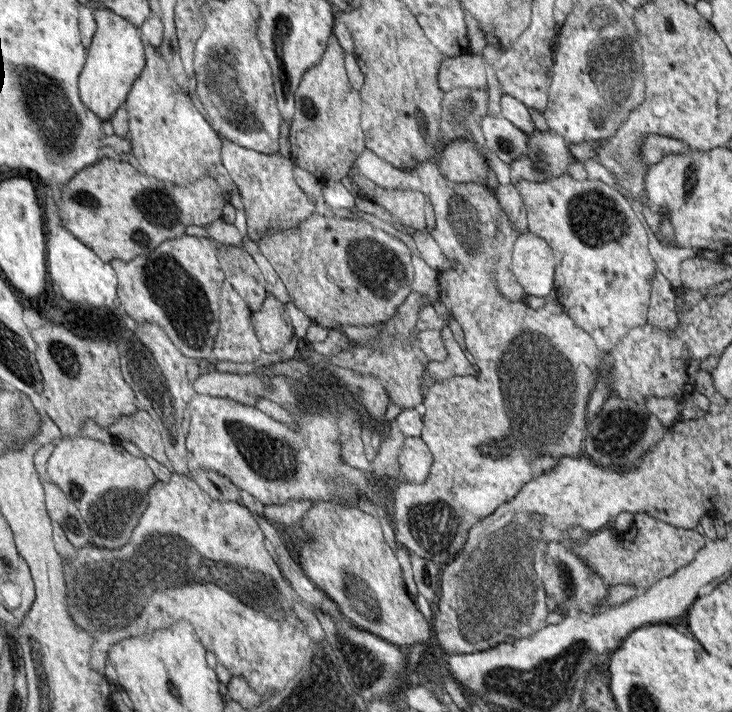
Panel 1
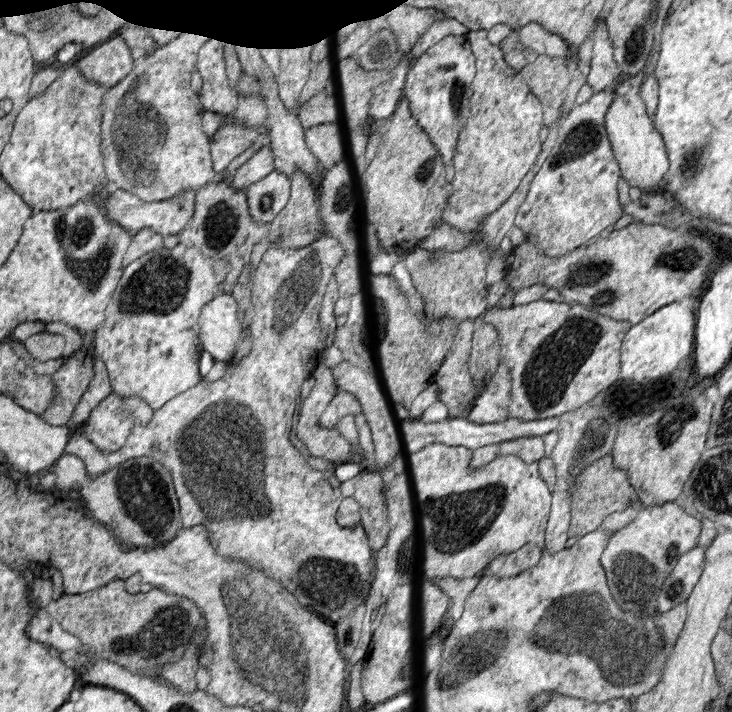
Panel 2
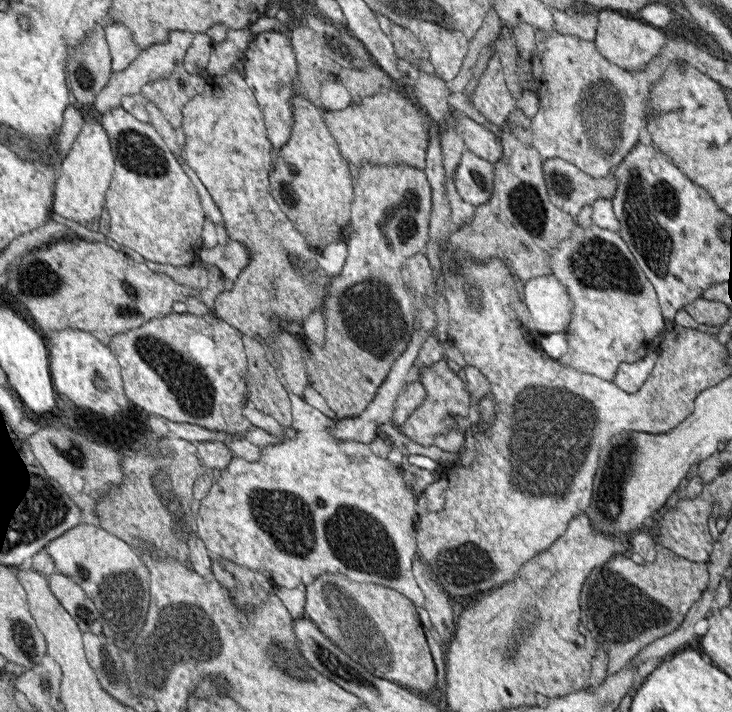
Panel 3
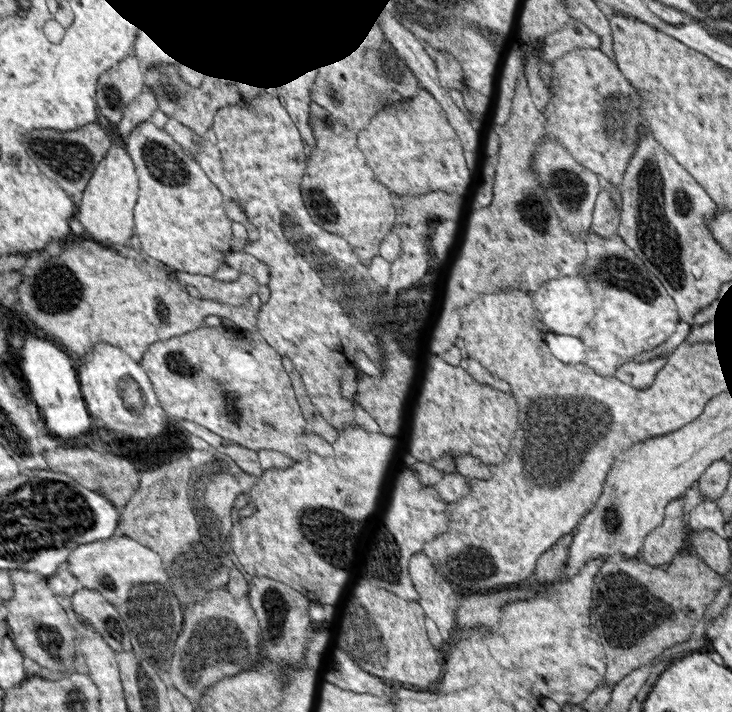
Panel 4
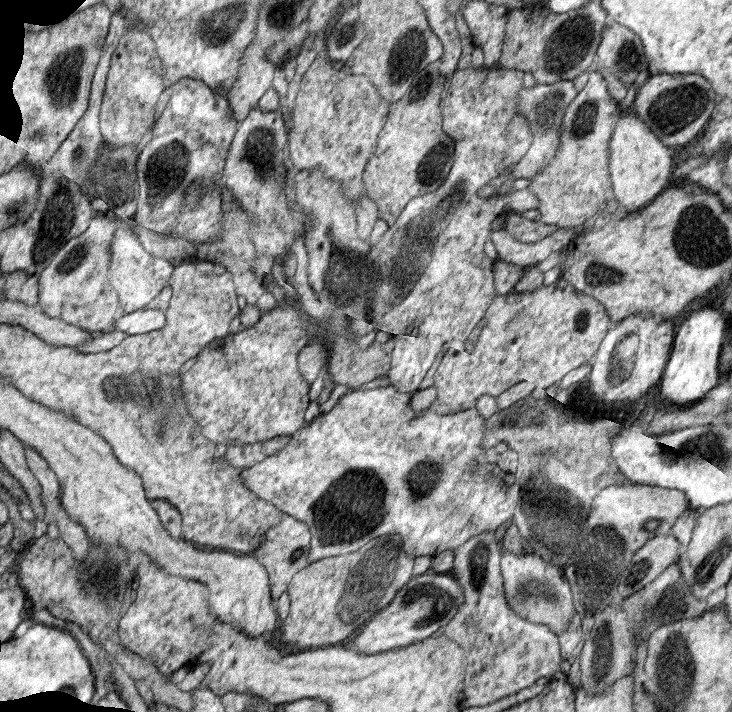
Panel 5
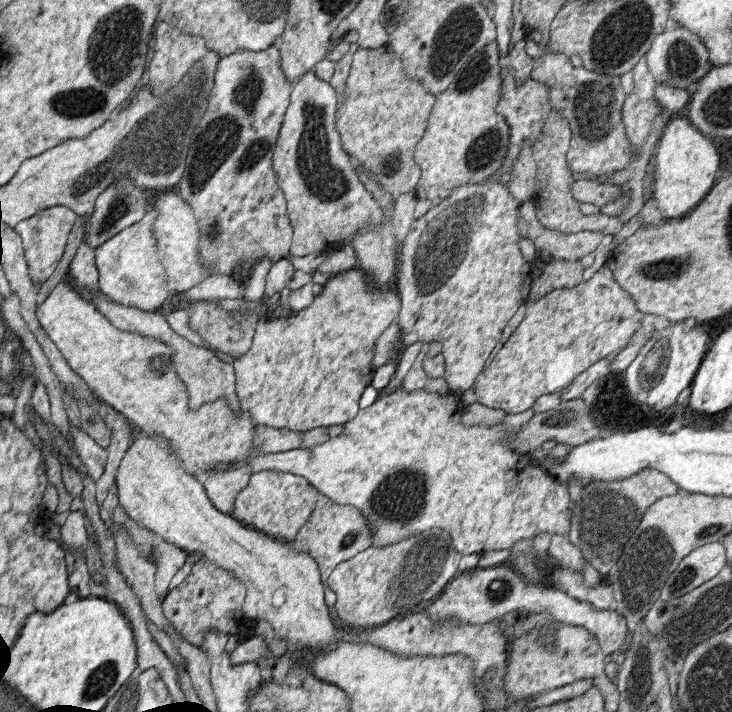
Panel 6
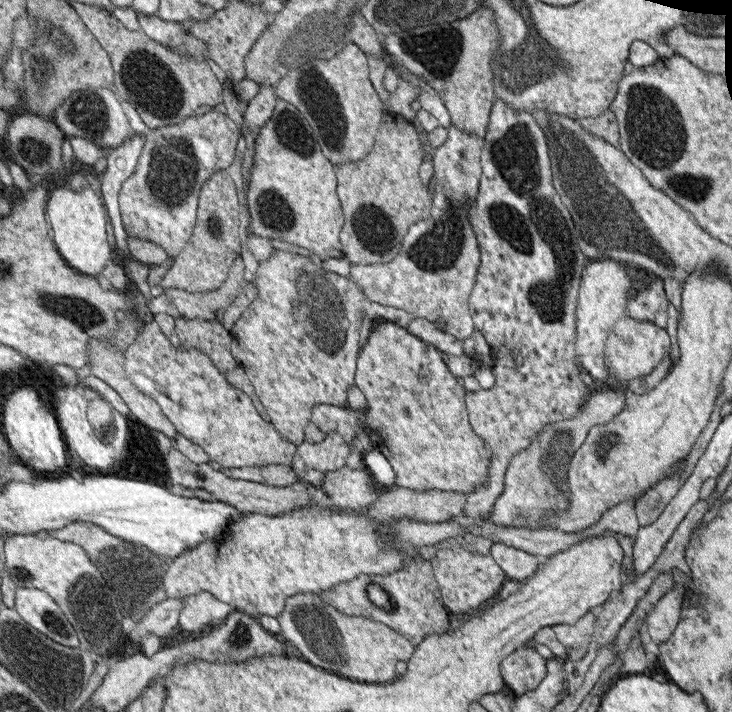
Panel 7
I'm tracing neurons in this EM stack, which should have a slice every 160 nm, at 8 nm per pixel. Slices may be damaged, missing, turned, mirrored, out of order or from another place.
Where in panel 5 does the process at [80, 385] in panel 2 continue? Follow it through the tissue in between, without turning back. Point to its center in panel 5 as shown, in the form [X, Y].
[129, 396]

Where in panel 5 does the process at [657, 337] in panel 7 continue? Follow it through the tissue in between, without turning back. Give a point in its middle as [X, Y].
[74, 287]

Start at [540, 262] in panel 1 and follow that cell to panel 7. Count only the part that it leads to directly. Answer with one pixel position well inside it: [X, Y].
[604, 287]

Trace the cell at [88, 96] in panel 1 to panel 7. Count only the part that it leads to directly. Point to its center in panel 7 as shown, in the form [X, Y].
[80, 219]

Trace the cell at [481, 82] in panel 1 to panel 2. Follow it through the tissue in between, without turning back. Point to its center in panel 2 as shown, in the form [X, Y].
[328, 142]

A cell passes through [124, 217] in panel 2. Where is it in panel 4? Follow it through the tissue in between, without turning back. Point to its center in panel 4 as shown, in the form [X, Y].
[570, 188]

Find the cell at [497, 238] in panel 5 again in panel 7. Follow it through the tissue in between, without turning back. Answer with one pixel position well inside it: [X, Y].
[205, 306]

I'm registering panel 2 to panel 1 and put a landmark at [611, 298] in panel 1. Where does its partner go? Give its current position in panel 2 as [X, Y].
[158, 359]

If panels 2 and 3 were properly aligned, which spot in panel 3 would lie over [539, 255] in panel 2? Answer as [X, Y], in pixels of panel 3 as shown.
[181, 260]

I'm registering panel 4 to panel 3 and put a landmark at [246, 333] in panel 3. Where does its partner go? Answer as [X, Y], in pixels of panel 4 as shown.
[274, 342]

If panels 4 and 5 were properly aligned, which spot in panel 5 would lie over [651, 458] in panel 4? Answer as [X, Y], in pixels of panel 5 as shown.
[78, 427]

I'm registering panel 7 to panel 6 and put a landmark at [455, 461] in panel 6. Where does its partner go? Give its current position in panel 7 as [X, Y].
[282, 516]

